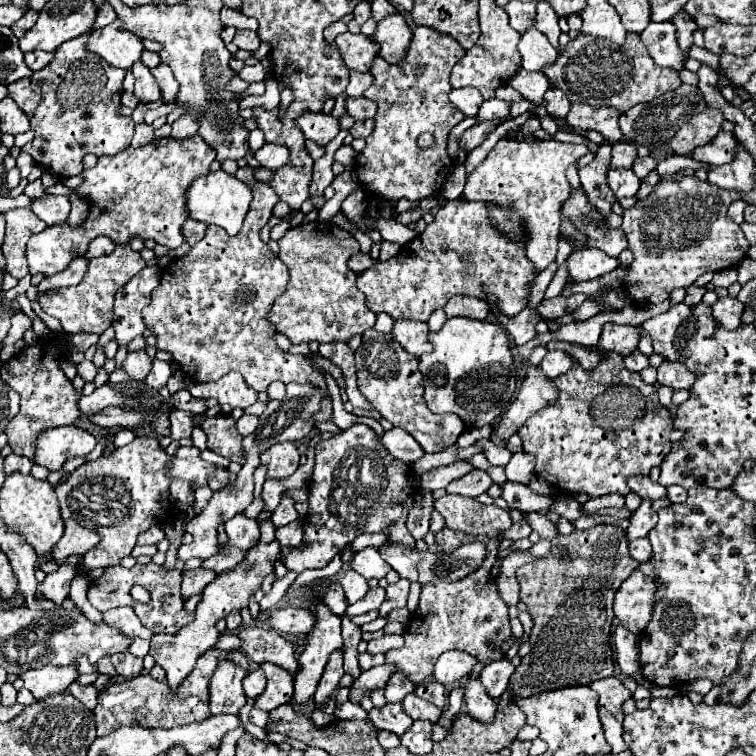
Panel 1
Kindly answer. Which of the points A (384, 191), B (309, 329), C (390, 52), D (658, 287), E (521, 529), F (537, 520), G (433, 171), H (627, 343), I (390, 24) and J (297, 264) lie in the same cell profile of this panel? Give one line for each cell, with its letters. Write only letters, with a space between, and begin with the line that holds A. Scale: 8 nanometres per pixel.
A G
B J
C I
D
E
F
H

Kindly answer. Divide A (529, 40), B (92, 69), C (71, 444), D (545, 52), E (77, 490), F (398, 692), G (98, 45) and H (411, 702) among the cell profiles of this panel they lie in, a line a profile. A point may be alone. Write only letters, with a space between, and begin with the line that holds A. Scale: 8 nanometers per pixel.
A D
B
C
E
F
G
H

